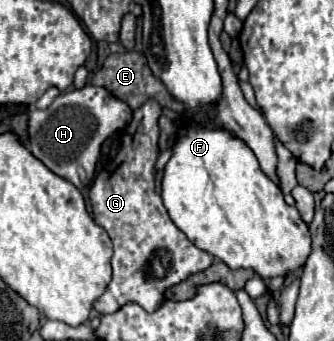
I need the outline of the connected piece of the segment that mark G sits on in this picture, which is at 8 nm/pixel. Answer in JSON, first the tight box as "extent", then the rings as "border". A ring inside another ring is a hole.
{"extent":[90,101,214,315],"border":[[[146,101],[140,109],[134,111],[132,123],[136,123],[136,131],[132,133],[132,143],[122,147],[122,151],[118,151],[118,155],[102,171],[96,173],[96,177],[90,185],[90,207],[92,207],[94,221],[106,229],[106,233],[110,235],[110,239],[114,243],[112,281],[110,281],[106,293],[94,305],[94,309],[100,311],[102,315],[116,313],[118,309],[122,309],[128,303],[138,303],[142,309],[152,313],[152,311],[160,309],[160,305],[166,299],[164,293],[172,285],[178,285],[180,281],[184,281],[184,277],[190,277],[192,273],[200,273],[200,271],[208,269],[214,261],[214,257],[210,253],[194,247],[188,241],[188,237],[170,221],[160,195],[154,191],[154,177],[156,177],[154,163],[158,159],[158,117],[160,117],[160,113],[162,113],[162,109],[160,109],[158,101]],[[158,251],[166,251],[168,259],[158,259],[156,257]]]}

